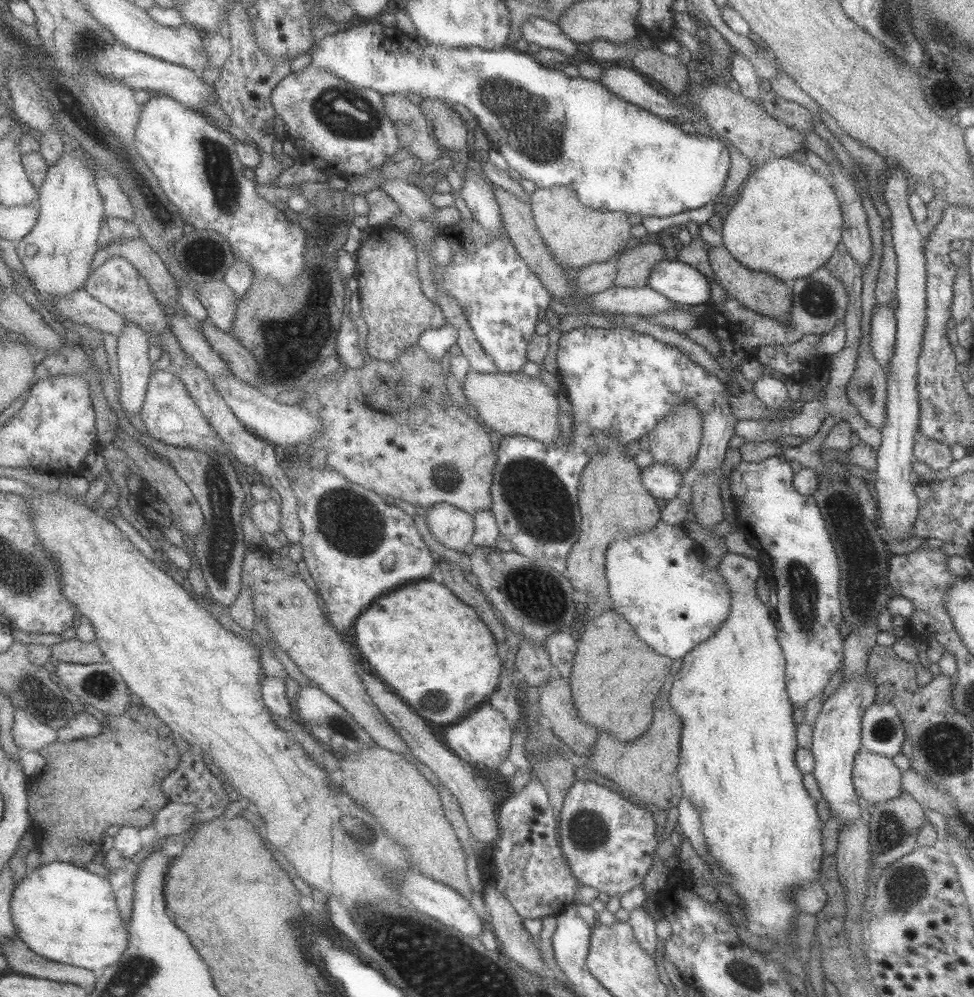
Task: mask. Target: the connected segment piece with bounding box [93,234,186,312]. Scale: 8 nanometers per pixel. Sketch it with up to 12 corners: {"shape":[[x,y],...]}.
{"shape":[[142,234],[121,237],[99,251],[93,271],[127,258],[148,279],[156,297],[180,308],[180,284]]}

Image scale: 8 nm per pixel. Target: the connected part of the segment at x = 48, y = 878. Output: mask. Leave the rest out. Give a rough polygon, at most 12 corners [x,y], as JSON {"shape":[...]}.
{"shape":[[29,870],[13,915],[30,948],[102,973],[130,948],[111,879]]}

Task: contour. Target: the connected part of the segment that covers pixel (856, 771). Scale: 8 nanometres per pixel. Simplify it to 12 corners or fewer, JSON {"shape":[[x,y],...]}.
{"shape":[[858,752],[855,792],[869,803],[902,794],[894,760]]}

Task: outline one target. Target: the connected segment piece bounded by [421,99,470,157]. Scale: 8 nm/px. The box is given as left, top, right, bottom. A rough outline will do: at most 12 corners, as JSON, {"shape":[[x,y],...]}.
{"shape":[[440,99],[421,106],[442,146],[464,157],[470,127]]}

